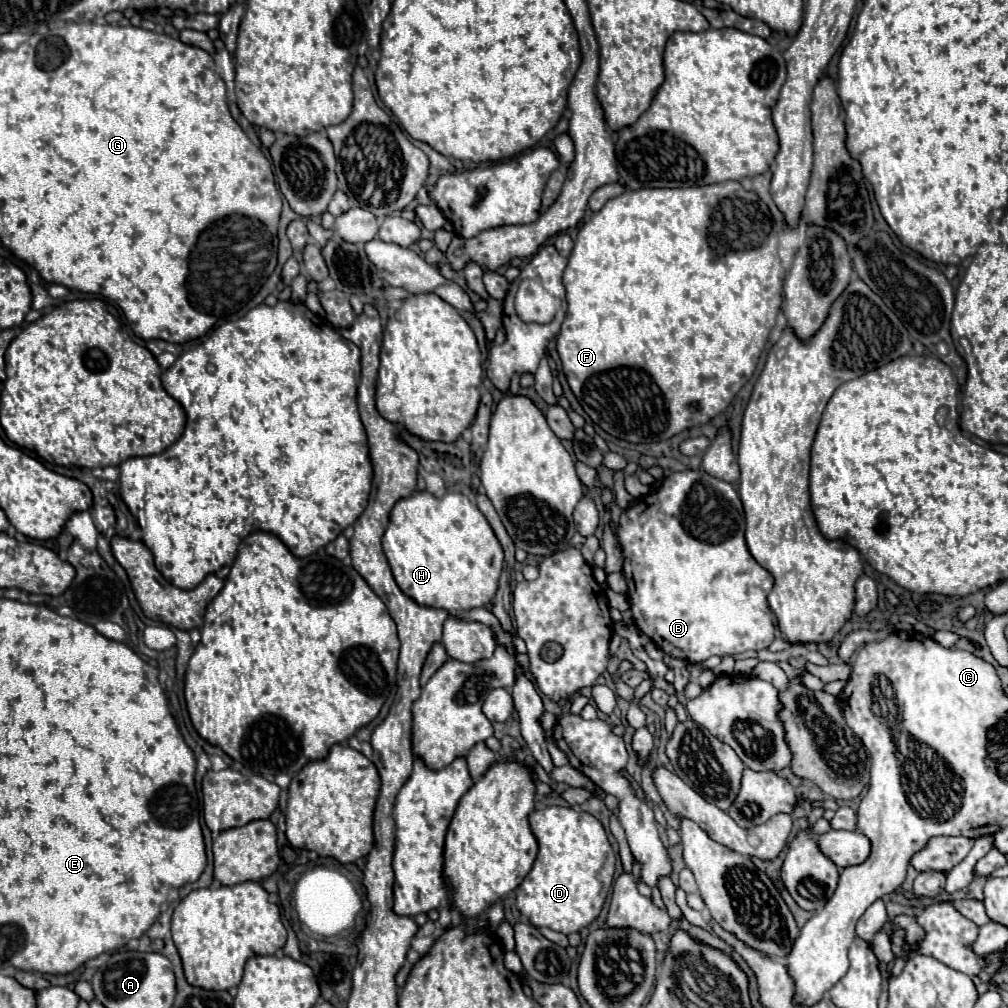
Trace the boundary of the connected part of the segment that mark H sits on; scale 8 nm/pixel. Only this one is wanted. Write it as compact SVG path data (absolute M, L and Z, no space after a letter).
M448 489L442 497L414 491L396 501L382 535L382 549L398 587L420 605L470 611L488 605L498 589L502 547L476 503L456 489Z

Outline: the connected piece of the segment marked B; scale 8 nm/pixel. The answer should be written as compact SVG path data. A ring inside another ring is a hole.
M702 469L672 473L658 491L648 493L632 507L624 509L618 523L616 537L624 555L622 573L628 583L634 623L666 655L696 665L712 655L726 657L744 651L760 651L774 641L776 625L768 605L774 577L760 567L748 551L742 501L730 483L710 477Z

